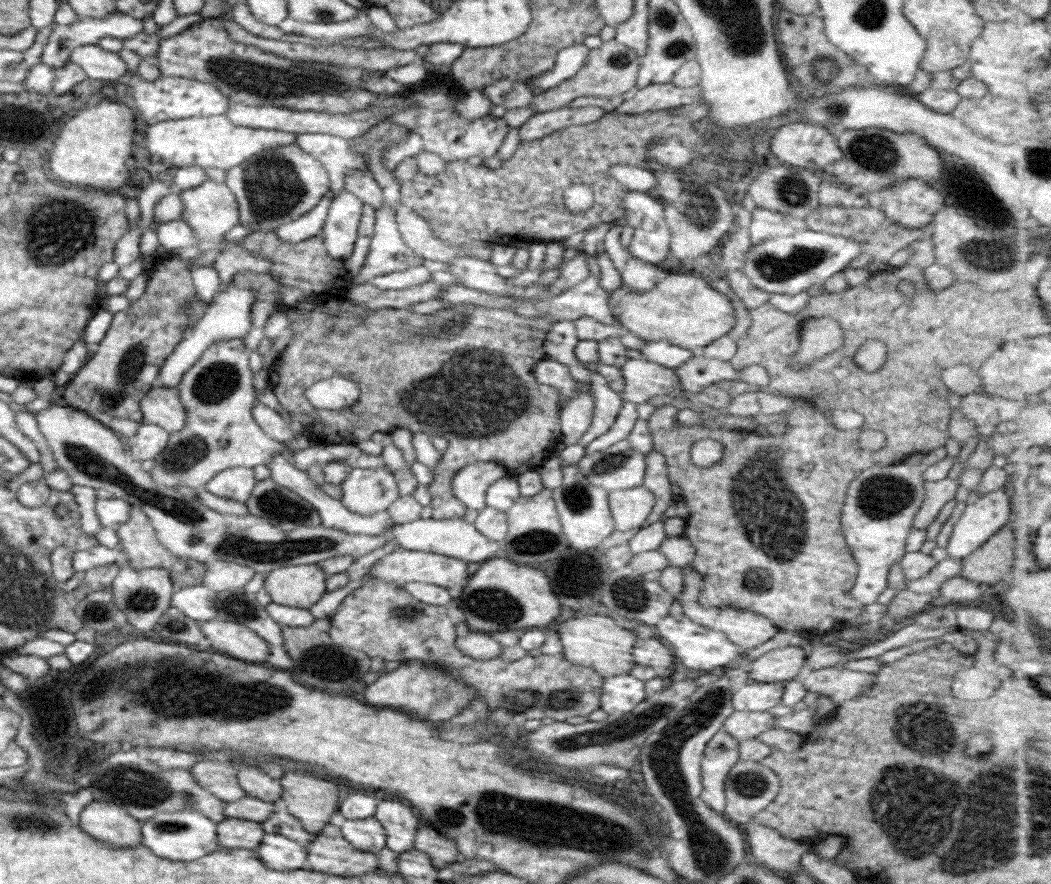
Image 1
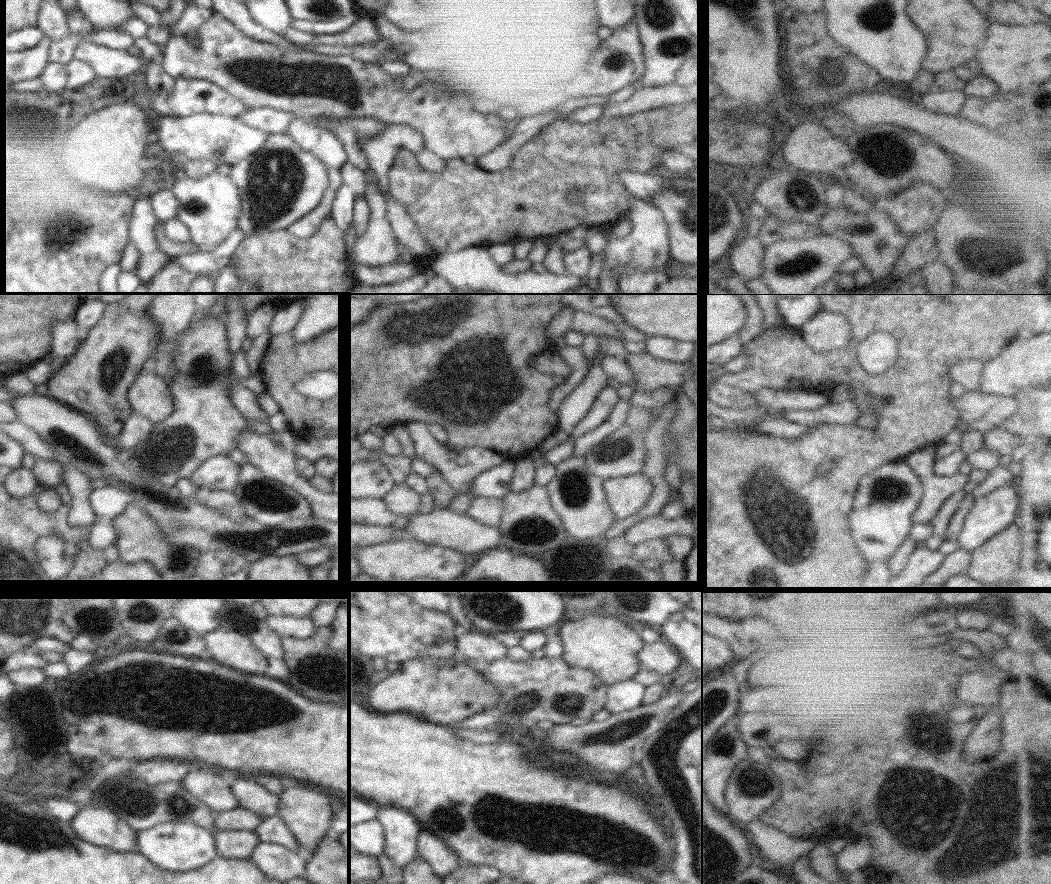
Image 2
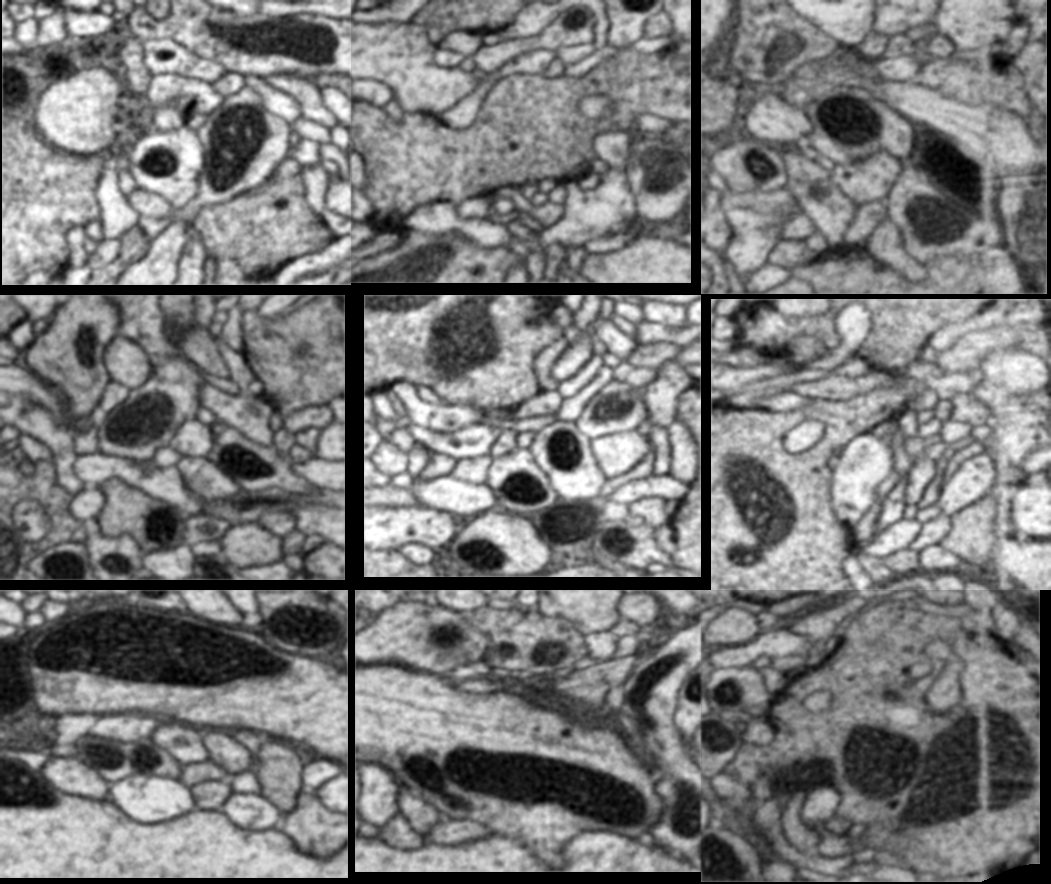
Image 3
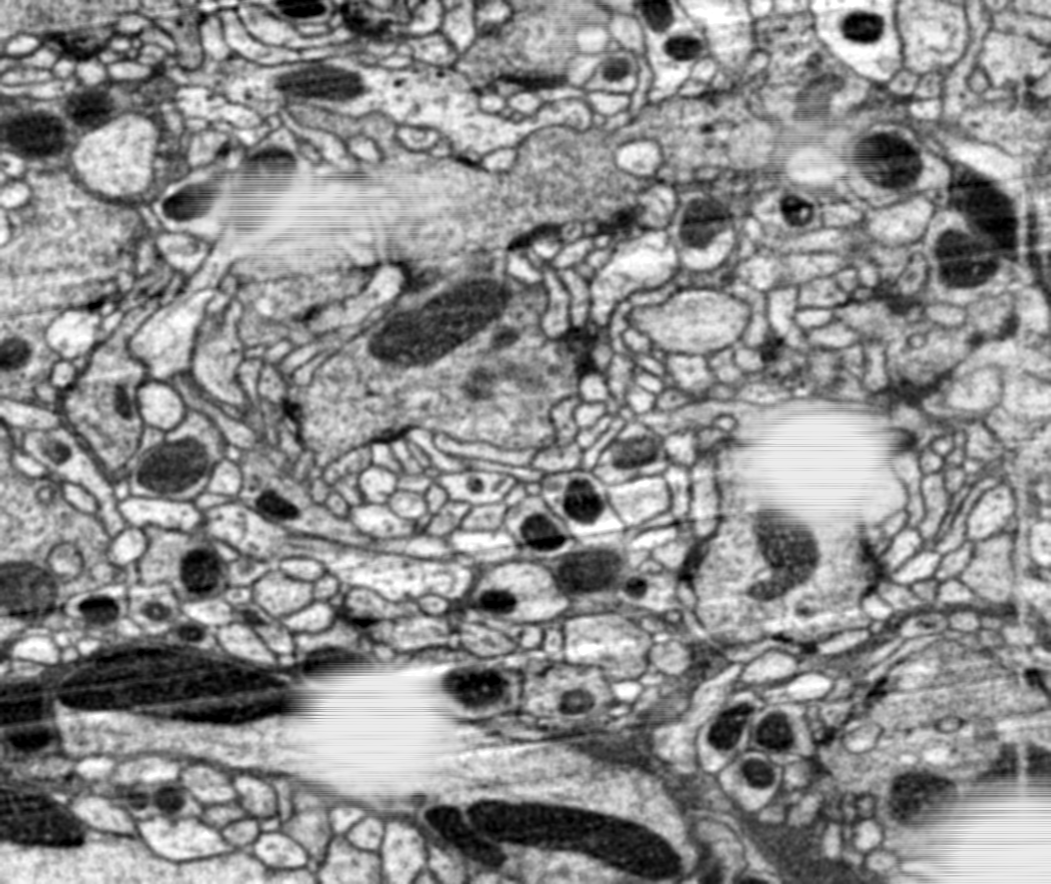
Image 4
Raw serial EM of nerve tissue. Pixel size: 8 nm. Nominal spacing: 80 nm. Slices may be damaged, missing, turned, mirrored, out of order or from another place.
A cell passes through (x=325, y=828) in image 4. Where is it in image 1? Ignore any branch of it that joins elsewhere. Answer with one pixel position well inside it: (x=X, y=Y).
(x=313, y=800)

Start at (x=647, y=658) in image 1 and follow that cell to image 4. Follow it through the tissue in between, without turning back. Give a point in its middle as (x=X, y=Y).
(x=673, y=659)

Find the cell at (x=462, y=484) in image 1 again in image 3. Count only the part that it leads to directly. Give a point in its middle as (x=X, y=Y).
(x=447, y=418)

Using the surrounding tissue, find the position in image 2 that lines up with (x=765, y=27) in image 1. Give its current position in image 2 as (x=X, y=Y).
(x=772, y=25)

